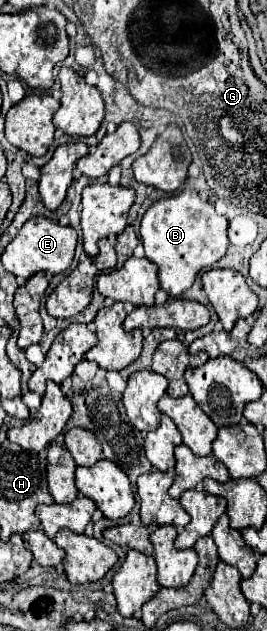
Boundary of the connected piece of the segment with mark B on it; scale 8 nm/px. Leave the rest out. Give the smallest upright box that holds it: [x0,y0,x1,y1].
[141,188,227,298]

